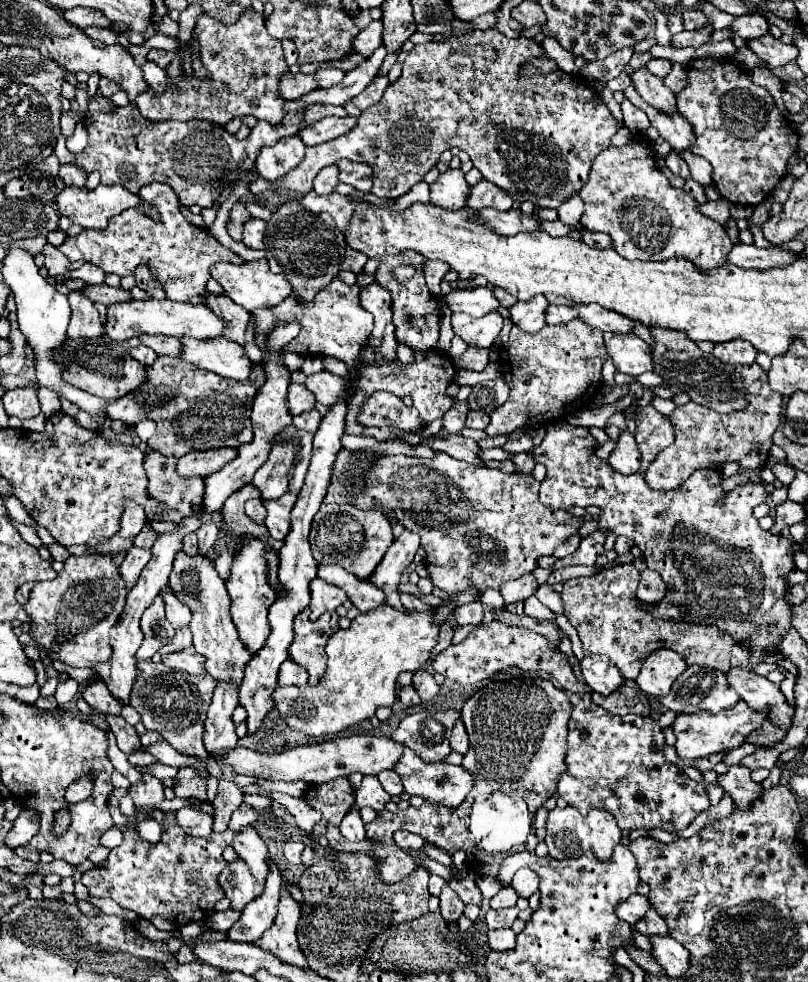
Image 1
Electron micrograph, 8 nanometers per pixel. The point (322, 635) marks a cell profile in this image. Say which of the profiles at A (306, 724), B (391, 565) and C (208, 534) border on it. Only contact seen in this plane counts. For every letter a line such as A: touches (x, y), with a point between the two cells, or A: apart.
A: touches (326, 659)
B: apart
C: apart

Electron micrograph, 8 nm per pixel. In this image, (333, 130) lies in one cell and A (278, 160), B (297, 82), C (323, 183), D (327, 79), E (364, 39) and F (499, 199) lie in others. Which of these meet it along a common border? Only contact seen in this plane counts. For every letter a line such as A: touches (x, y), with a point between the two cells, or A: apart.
A: touches (301, 140)
B: apart
C: apart
D: apart
E: apart
F: apart

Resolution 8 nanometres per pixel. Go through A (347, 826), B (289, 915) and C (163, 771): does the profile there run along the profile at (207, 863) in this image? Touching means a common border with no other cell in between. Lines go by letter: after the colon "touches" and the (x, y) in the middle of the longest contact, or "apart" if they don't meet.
A: apart
B: apart
C: apart

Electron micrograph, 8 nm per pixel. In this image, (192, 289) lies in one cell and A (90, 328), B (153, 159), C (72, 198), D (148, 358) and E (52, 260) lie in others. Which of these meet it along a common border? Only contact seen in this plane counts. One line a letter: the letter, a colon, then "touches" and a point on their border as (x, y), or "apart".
A: apart
B: touches (167, 184)
C: touches (132, 208)
D: apart
E: touches (64, 254)

